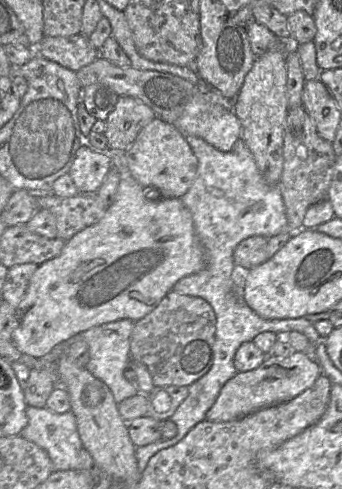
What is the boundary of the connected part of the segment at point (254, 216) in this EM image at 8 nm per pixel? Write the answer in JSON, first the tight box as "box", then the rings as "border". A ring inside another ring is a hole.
{"box":[136,136,325,471],"border":[[[186,136],[186,139],[198,160],[198,168],[195,180],[180,199],[192,215],[197,237],[205,251],[206,265],[199,272],[181,278],[172,291],[203,298],[213,308],[216,316],[214,359],[209,371],[188,386],[188,396],[169,418],[176,424],[177,434],[173,438],[136,448],[140,471],[146,468],[157,452],[177,444],[196,424],[206,419],[208,410],[214,405],[224,384],[238,373],[234,366],[234,356],[242,343],[253,341],[258,334],[266,331],[280,336],[298,331],[313,345],[325,339],[316,331],[314,323],[305,317],[260,317],[244,301],[242,291],[236,288],[233,280],[236,266],[234,250],[241,241],[255,235],[271,238],[288,228],[279,184],[271,185],[264,180],[242,138],[228,152],[216,149],[199,137]]]}

